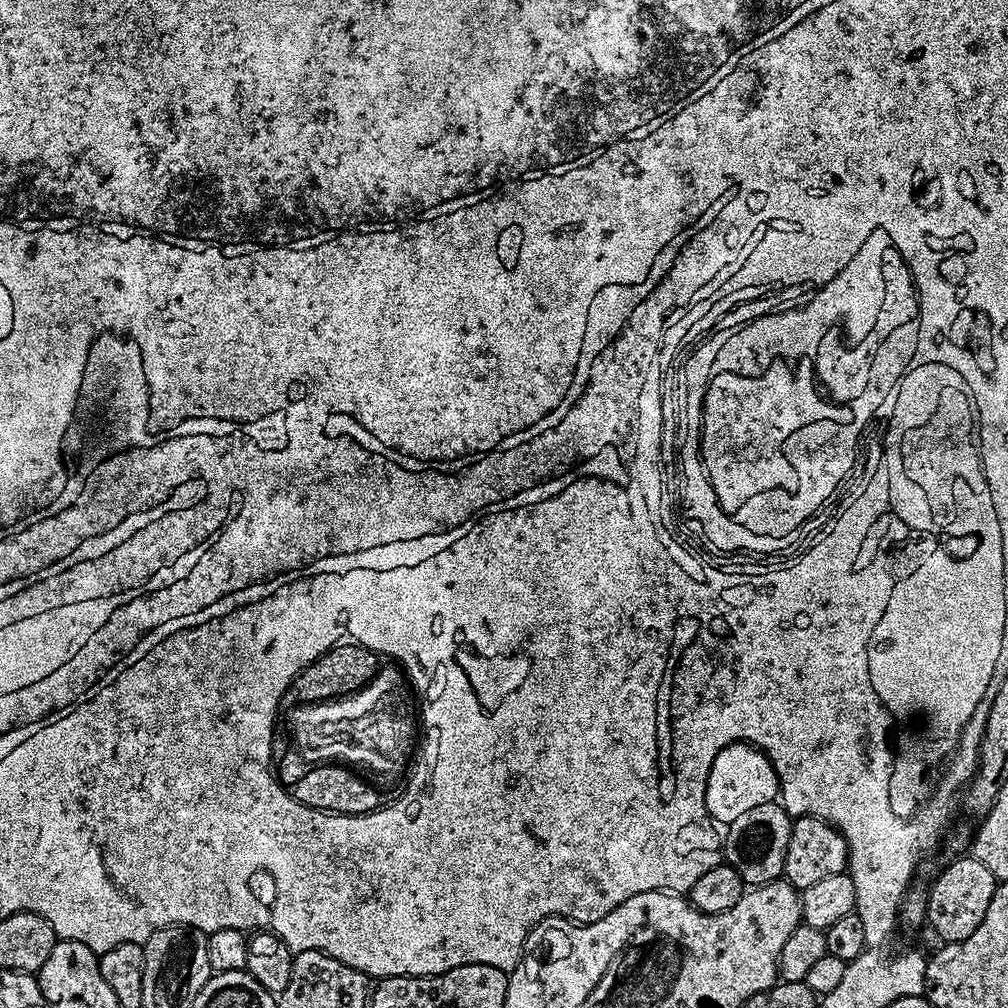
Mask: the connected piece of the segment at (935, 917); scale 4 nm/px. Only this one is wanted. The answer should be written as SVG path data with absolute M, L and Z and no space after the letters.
M970 854L961 855L928 888L927 923L941 936L941 941L953 944L970 938L978 930L978 922L986 918L986 910L994 898L998 878Z

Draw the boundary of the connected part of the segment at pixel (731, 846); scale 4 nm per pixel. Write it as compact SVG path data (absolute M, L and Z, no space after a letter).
M780 802L757 806L747 814L741 814L732 824L727 825L722 836L722 860L738 870L745 885L771 884L784 874L786 846L790 842L793 817L788 816Z

